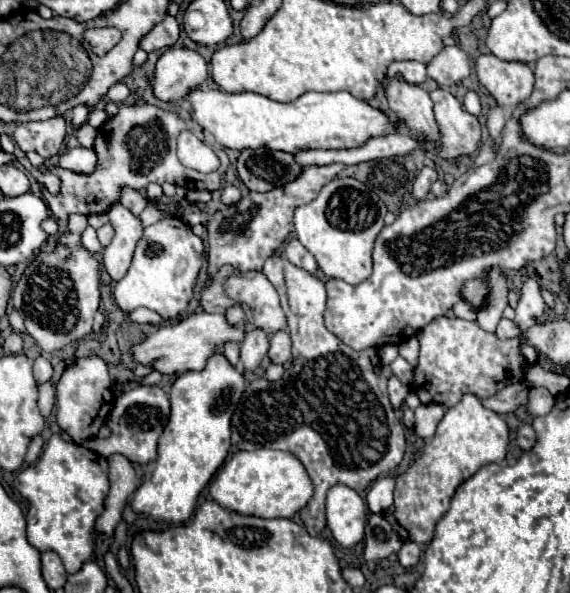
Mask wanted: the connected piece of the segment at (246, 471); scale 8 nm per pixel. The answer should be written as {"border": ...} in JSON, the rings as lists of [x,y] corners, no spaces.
{"border":[[[236,451],[210,483],[212,499],[224,509],[256,517],[294,517],[312,497],[312,481],[302,461],[288,451]]]}

